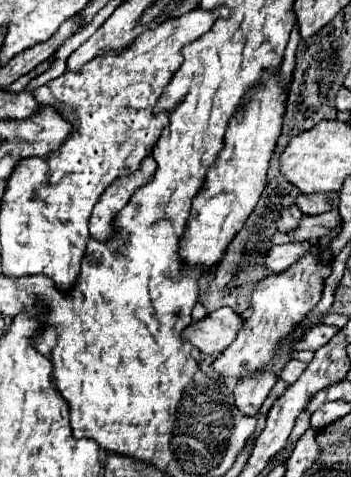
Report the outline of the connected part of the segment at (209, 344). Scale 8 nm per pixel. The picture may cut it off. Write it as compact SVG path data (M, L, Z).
M220 307L208 313L204 319L190 323L184 329L182 339L198 347L200 353L218 355L230 345L230 341L236 339L238 327L242 327L238 313L234 313L230 307Z

